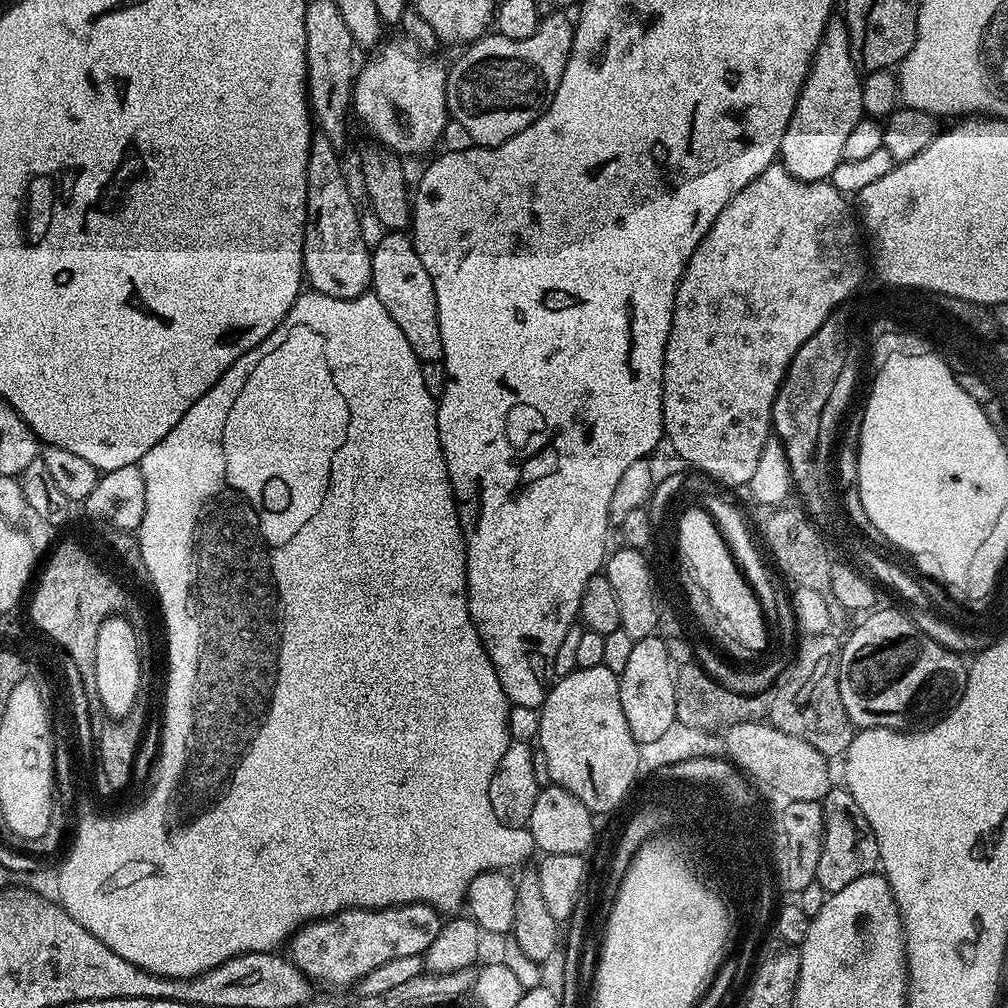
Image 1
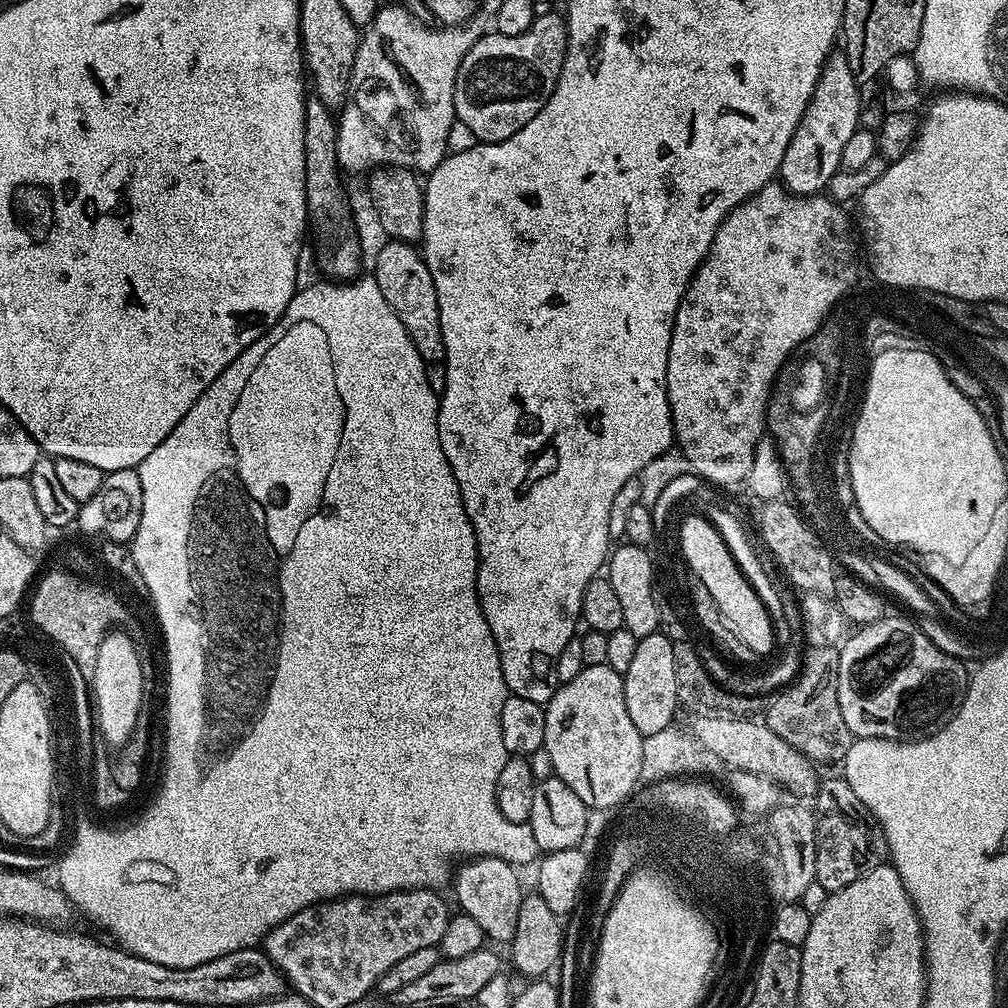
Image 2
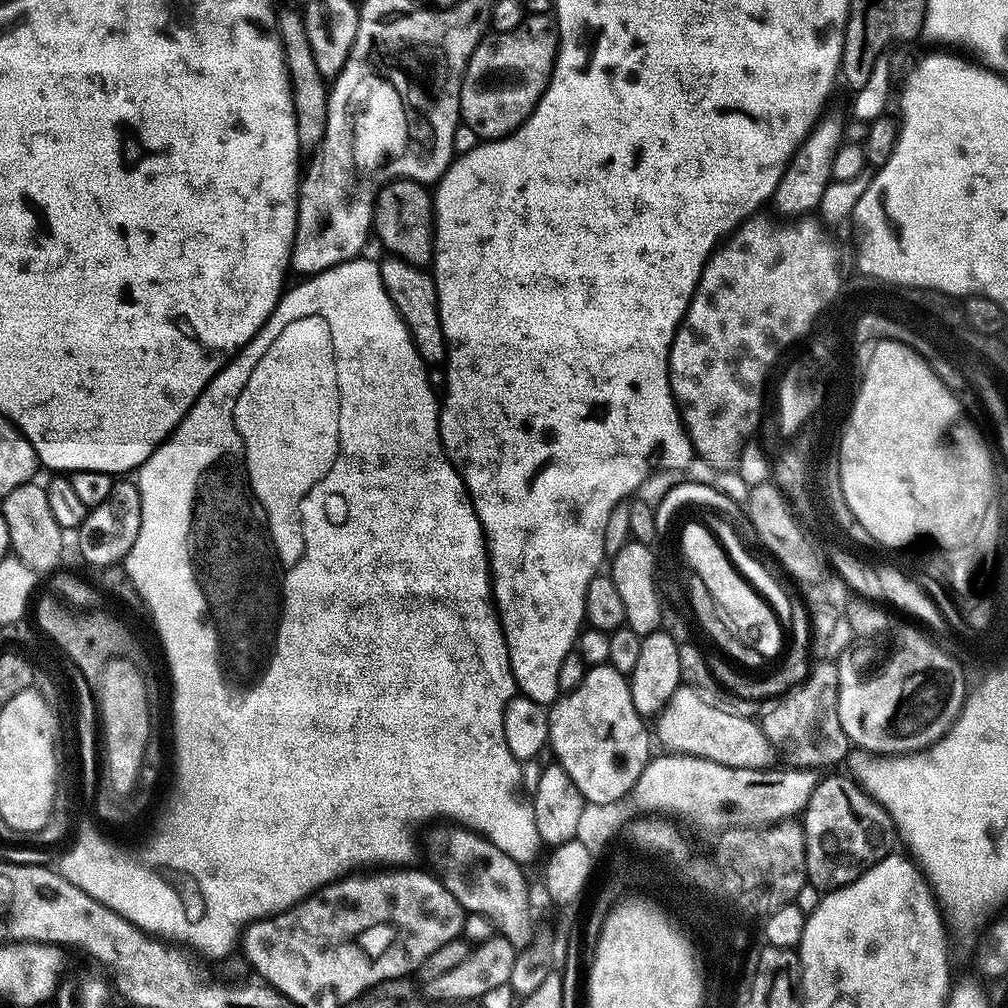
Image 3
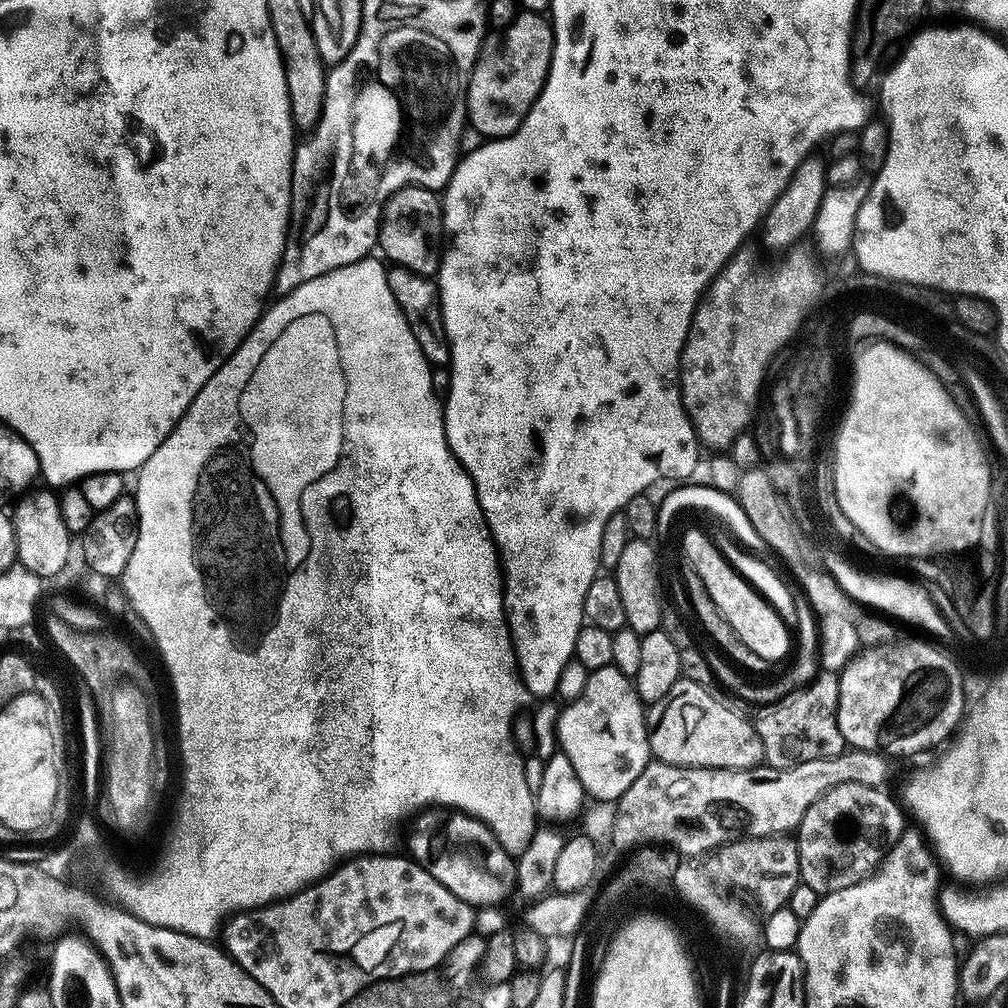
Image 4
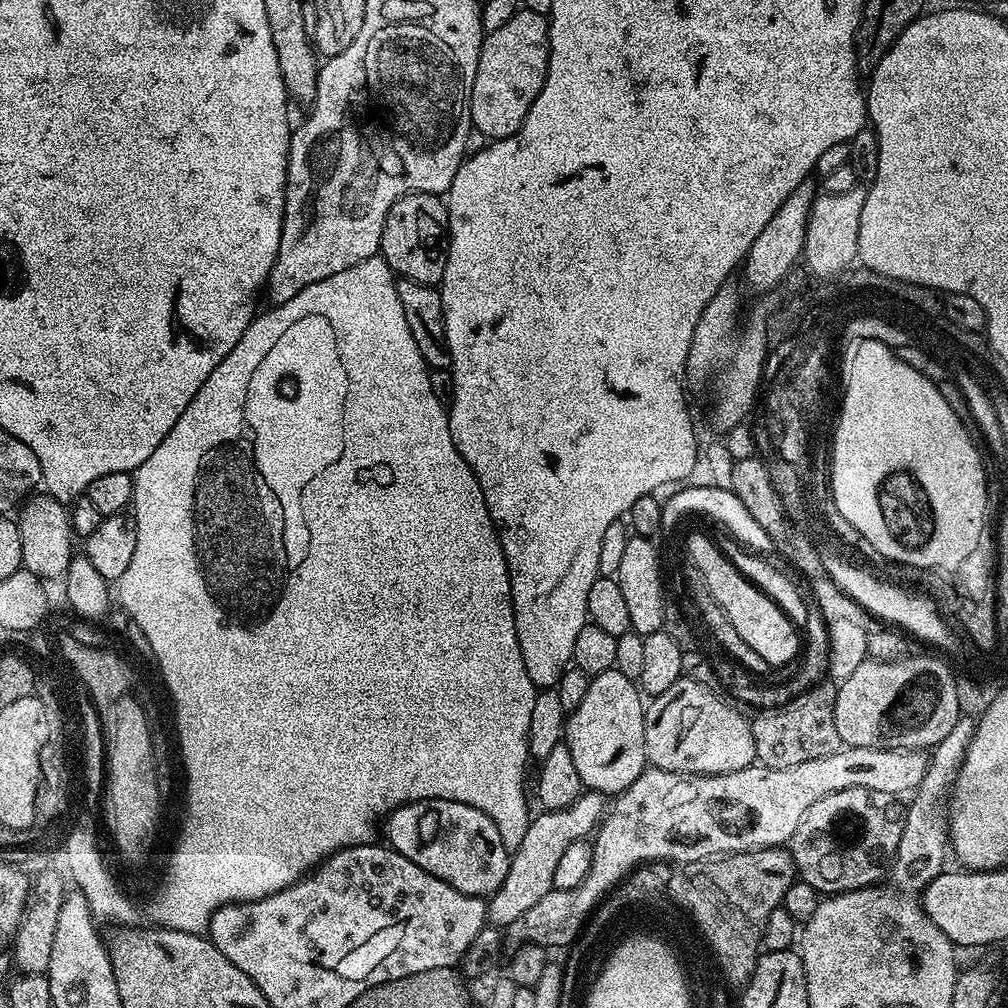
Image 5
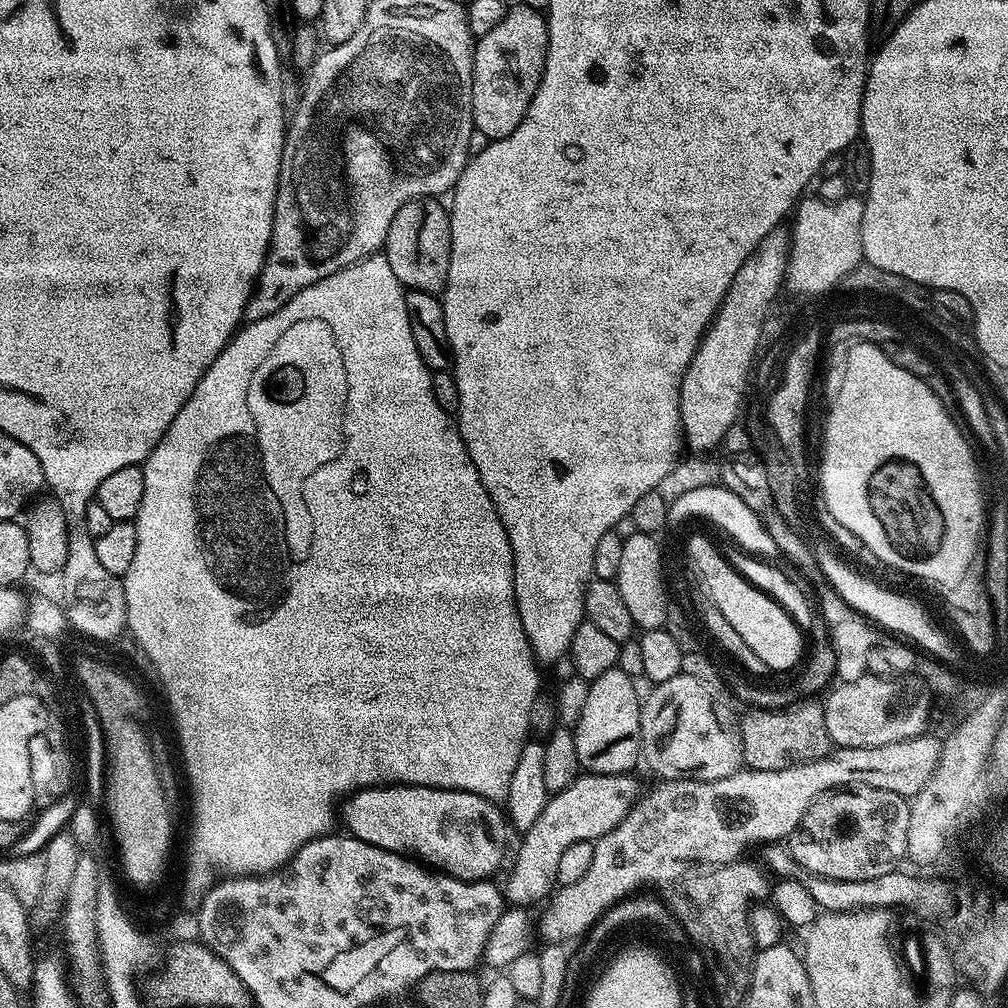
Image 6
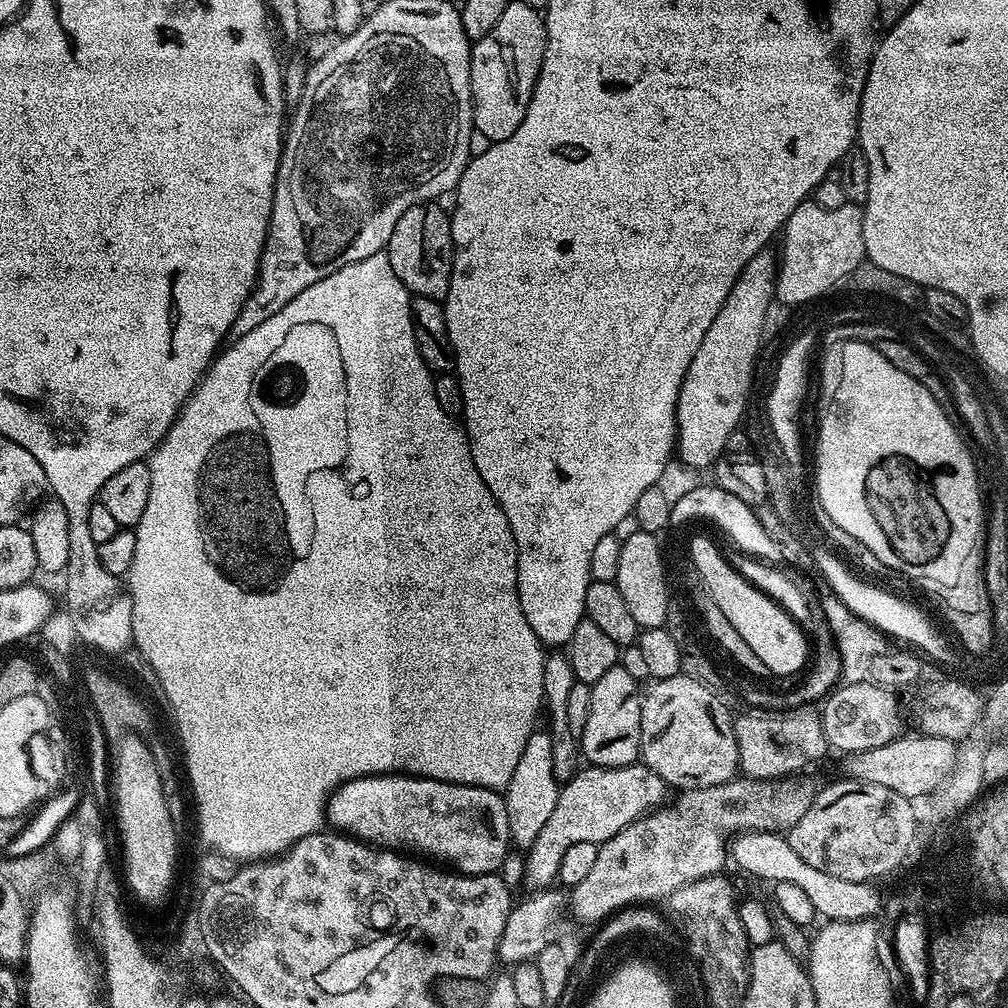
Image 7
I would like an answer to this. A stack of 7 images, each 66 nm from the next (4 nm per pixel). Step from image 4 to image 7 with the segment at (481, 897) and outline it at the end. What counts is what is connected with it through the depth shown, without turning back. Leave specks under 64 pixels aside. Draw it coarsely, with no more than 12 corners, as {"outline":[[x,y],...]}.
{"outline":[[407,774],[360,776],[326,820],[462,876],[500,870],[505,797]]}

